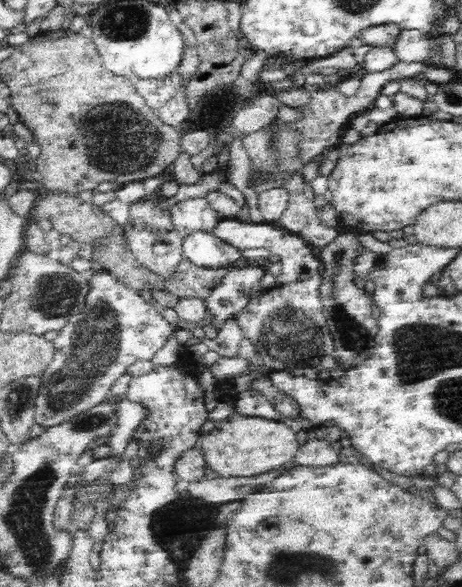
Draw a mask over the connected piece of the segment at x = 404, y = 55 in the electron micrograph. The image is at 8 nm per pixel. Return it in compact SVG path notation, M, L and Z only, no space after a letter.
M401 30L392 49L400 62L427 62L431 57L429 38L420 30Z

